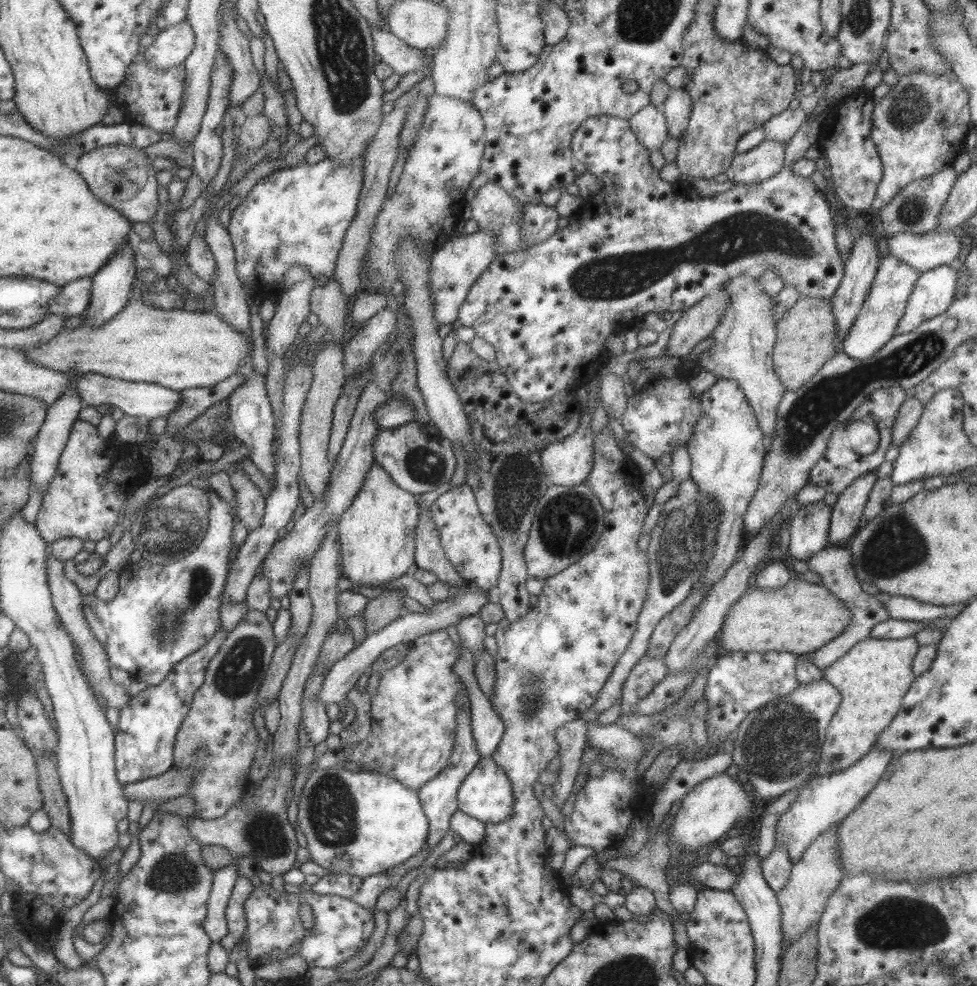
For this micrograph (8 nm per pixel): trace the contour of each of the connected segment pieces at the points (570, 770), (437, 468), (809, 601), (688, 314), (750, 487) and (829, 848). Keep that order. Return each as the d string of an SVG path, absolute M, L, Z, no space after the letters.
M575 719L560 726L555 733L555 740L559 745L557 758L561 762L558 770L557 783L553 784L553 804L560 809L563 801L570 795L574 778L581 765L581 756L585 749L585 740L588 722L583 719Z
M415 420L394 429L381 429L372 440L372 457L374 463L391 477L391 481L395 482L398 488L418 497L434 491L439 484L449 482L456 467L456 460L450 443L450 440L437 430L433 422L421 423Z
M790 578L776 589L748 586L727 610L716 635L719 650L726 652L791 652L806 655L835 638L849 624L851 615L823 585Z
M726 290L700 298L678 320L672 323L671 334L662 352L665 356L687 356L697 342L710 336L728 304Z
M719 379L713 385L700 394L700 413L692 431L686 451L690 458L689 478L695 482L695 487L713 497L715 505L719 509L719 526L715 531L715 548L711 552L709 562L704 566L704 573L697 582L706 584L706 588L713 586L721 580L723 573L735 563L735 554L739 552L741 546L741 528L743 528L743 514L747 511L747 506L753 494L757 491L758 479L763 464L763 457L766 453L766 442L763 431L758 427L758 420L755 418L753 409L744 397L743 391L737 386L734 380Z
M836 826L817 835L817 838L812 840L802 853L800 859L792 864L786 884L775 893L780 908L782 942L785 945L799 938L812 924L818 923L828 896L838 887L843 878L842 866L838 862L838 850L836 850L837 841Z

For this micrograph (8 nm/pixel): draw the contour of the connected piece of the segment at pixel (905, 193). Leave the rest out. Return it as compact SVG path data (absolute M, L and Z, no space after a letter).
M948 163L939 172L904 186L883 208L877 211L879 222L881 222L887 236L902 232L923 234L927 231L933 231L941 205L946 200L957 177L958 175Z

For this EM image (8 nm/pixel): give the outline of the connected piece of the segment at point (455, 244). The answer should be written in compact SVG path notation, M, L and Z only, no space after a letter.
M479 229L471 234L455 234L430 256L429 287L435 307L436 325L453 324L459 307L463 304L467 289L474 284L496 254L496 242L491 231Z

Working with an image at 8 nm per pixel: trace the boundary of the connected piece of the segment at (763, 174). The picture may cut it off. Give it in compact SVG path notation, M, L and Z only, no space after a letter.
M764 141L745 153L736 154L725 169L726 179L732 184L749 184L771 178L782 169L785 146L787 146L787 143Z

